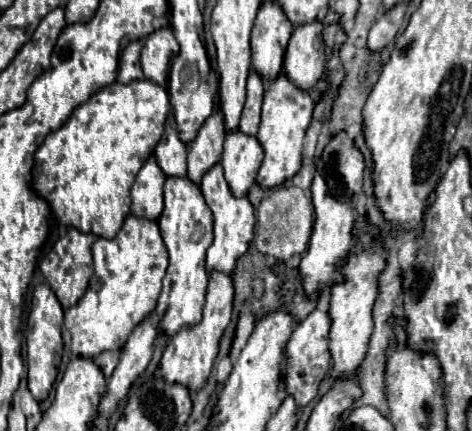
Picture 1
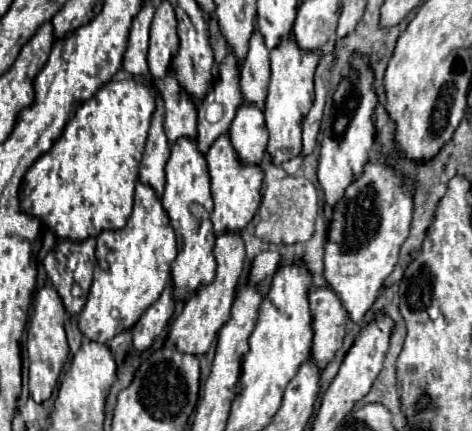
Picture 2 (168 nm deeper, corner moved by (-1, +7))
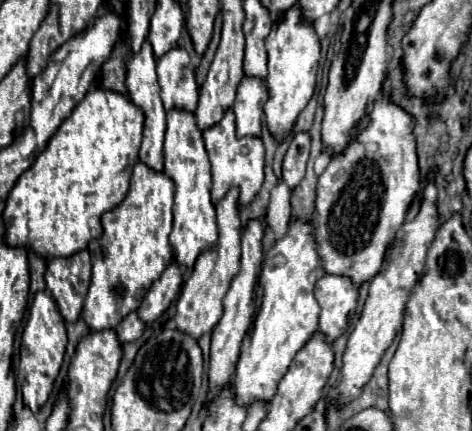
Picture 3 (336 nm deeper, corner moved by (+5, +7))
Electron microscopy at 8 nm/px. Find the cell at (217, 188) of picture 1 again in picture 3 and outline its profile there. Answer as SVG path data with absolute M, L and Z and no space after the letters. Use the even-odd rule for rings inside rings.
M228 109L220 123L204 131L206 151L212 163L212 201L218 203L230 187L240 187L240 205L248 205L264 181L264 143L260 137L236 137L234 113Z

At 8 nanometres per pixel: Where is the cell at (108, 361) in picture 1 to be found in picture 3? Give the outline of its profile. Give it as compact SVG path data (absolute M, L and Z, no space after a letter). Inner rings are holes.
M132 311L128 317L124 317L124 321L120 321L120 325L116 327L116 333L118 333L122 343L140 339L142 331L144 331L144 321L140 321L136 311Z

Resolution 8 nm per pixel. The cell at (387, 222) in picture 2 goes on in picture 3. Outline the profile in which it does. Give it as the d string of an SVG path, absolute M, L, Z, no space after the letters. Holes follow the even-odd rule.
M382 93L380 99L374 101L374 109L370 111L370 123L366 127L362 127L356 135L354 141L348 143L348 147L340 153L336 153L326 171L318 177L318 197L316 197L316 213L314 213L314 225L316 225L316 239L320 243L320 257L324 261L324 271L326 273L332 273L332 275L346 275L352 279L352 283L360 285L364 281L370 281L382 267L382 261L384 261L384 255L386 255L386 247L388 243L394 239L396 231L400 229L400 225L404 223L404 217L406 217L406 211L412 203L412 199L416 197L416 193L420 191L420 171L418 171L418 157L416 157L416 137L414 137L414 121L412 121L412 115L408 111L404 111L402 107L398 107L392 99L390 99L390 93Z

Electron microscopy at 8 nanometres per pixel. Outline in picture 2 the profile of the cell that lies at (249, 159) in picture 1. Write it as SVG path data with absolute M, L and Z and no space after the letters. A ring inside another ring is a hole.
M242 105L230 125L228 137L244 165L258 165L268 145L264 113L254 105Z

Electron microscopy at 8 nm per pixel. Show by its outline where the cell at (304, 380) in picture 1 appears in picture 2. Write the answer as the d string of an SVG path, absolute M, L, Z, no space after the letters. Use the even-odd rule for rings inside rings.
M330 287L310 291L310 313L312 313L312 353L310 361L324 369L334 353L342 347L344 325L348 321L346 309Z

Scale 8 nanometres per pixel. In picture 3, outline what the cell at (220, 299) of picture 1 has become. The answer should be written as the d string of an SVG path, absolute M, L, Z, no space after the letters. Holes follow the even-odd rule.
M232 187L224 199L216 203L218 213L218 241L212 249L200 253L194 263L194 271L190 279L182 285L182 293L176 303L176 325L180 331L188 333L194 339L200 339L204 333L212 331L222 317L222 297L226 295L232 279L240 271L240 209L238 209L238 193L240 189Z

